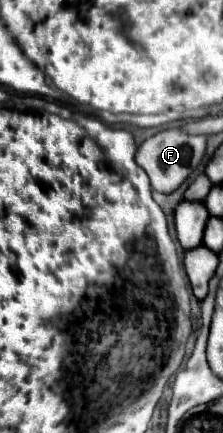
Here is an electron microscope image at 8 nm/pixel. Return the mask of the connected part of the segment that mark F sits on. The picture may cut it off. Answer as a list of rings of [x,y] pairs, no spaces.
[[[170,128],[140,144],[136,152],[136,164],[144,168],[156,192],[168,194],[174,192],[190,176],[190,172],[200,164],[204,152],[206,152],[206,136],[190,136],[184,134],[180,128]]]

